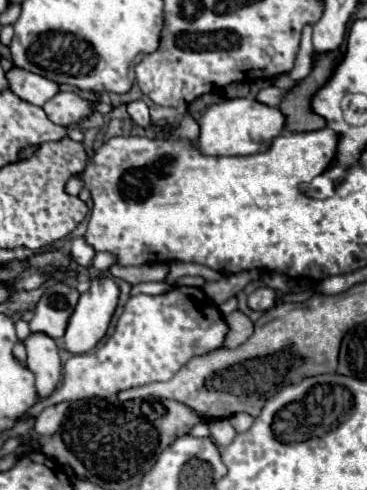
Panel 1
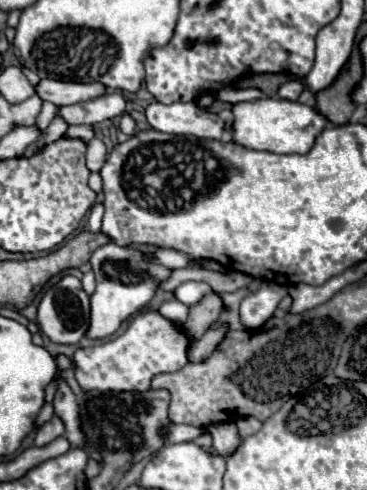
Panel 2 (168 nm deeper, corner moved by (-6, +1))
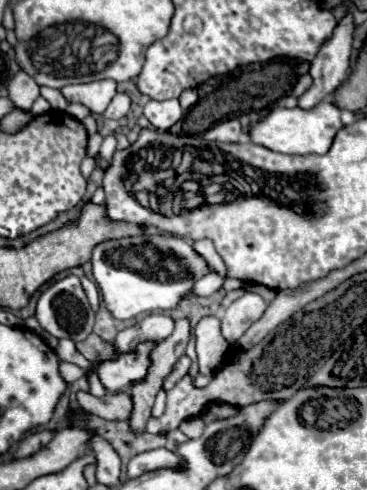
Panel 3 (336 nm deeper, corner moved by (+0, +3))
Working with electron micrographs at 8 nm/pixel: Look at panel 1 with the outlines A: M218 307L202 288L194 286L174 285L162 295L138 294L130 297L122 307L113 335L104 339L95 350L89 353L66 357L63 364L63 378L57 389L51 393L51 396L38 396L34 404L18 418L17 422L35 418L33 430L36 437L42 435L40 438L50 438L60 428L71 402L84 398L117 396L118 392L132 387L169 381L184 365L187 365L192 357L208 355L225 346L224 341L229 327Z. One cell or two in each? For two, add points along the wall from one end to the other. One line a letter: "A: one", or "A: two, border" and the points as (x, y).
A: two, border (70, 402), (64, 400), (50, 404), (36, 418)

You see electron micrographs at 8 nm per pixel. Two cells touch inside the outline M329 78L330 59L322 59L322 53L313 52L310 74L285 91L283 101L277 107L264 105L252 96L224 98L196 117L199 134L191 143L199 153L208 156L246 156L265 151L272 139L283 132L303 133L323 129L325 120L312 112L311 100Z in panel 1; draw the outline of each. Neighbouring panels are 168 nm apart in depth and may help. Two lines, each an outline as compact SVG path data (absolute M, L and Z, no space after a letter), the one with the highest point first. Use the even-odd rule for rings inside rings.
M313 52L310 74L292 89L285 91L277 109L284 115L285 132L303 133L318 131L325 127L325 120L311 110L314 93L330 78L330 59L322 59L322 53Z
M252 96L244 98L224 98L220 103L210 105L203 113L196 117L196 122L199 126L199 134L196 140L191 140L193 147L199 153L208 156L246 156L253 155L259 151L265 151L270 146L270 142L274 137L285 132L284 130L284 115L277 107L270 107L256 101Z

